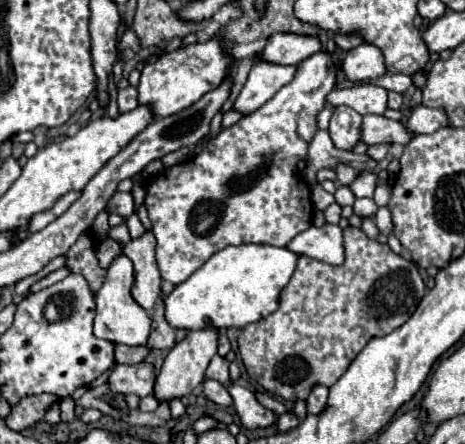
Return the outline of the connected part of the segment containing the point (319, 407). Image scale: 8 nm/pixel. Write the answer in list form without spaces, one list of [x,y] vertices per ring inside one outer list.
[[[316,386],[310,396],[306,398],[306,406],[308,406],[308,414],[320,414],[326,406],[328,400],[328,388],[326,386]]]

